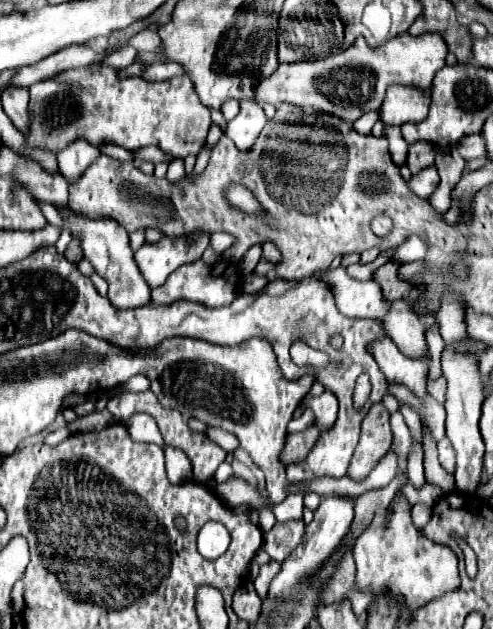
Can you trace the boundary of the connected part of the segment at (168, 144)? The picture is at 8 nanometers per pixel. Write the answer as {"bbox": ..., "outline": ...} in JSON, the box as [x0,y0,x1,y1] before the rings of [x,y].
{"bbox":[26,68,212,158],"outline":[[[80,68],[80,84],[60,82],[58,76],[34,84],[30,88],[30,118],[32,132],[26,142],[50,152],[58,152],[76,138],[84,138],[88,142],[94,142],[94,146],[100,146],[102,142],[116,142],[128,150],[158,146],[174,158],[186,158],[188,154],[196,156],[204,146],[204,140],[212,126],[210,110],[198,102],[188,76],[174,76],[164,82],[146,82],[140,76],[120,80],[118,70],[114,68]]]}

